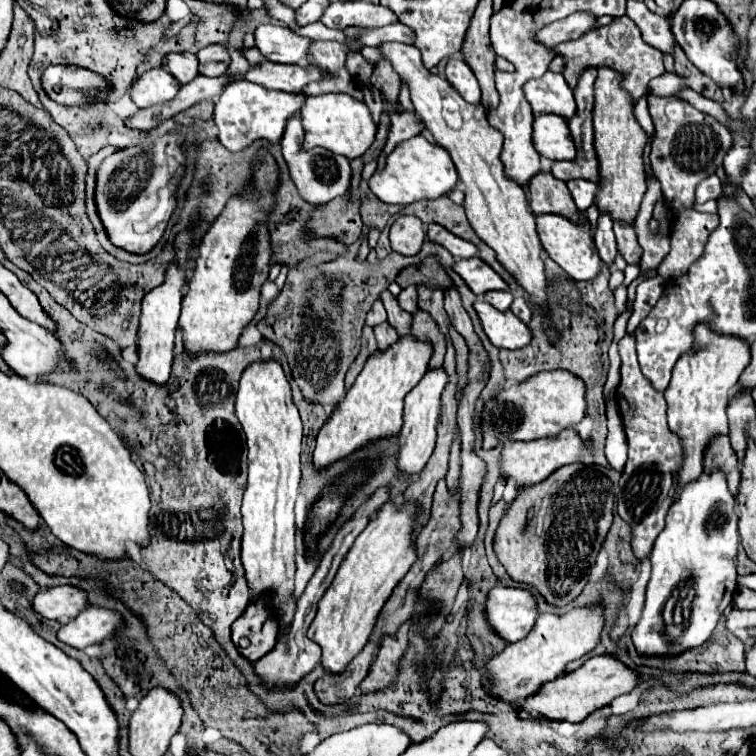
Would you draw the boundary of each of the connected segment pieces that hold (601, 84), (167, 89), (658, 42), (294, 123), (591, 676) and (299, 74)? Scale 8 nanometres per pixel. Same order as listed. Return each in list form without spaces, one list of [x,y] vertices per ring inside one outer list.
[[[601,67],[597,81],[595,81],[595,109],[593,109],[593,129],[595,129],[595,153],[599,159],[599,189],[595,193],[595,205],[599,213],[609,211],[613,221],[633,223],[641,199],[647,191],[645,183],[645,169],[643,169],[643,147],[645,147],[645,131],[639,127],[635,115],[631,97],[627,91],[621,89],[621,75],[609,67]]]
[[[157,67],[145,71],[131,83],[131,101],[143,109],[175,99],[177,91],[177,79],[165,67]]]
[[[627,1],[627,17],[635,21],[647,45],[659,49],[661,53],[673,55],[675,37],[667,25],[667,19],[661,19],[659,15],[651,13],[645,7],[645,3],[639,3],[639,1]]]
[[[295,113],[287,121],[287,129],[285,129],[285,135],[281,141],[281,151],[283,151],[283,159],[287,161],[289,175],[295,183],[301,199],[315,205],[315,207],[325,205],[335,197],[351,199],[351,193],[349,193],[349,185],[351,185],[349,161],[343,155],[335,155],[335,153],[321,149],[321,147],[315,147],[313,151],[305,151],[301,145],[303,145],[303,127],[301,127],[299,113]]]
[[[611,655],[591,657],[575,671],[559,675],[559,679],[553,679],[539,687],[535,695],[529,695],[517,705],[517,713],[521,719],[533,719],[533,721],[567,721],[567,723],[581,723],[587,715],[593,711],[609,705],[615,697],[631,693],[635,685],[639,683],[639,677],[633,669],[625,667],[621,661],[617,661]]]
[[[263,61],[251,67],[245,73],[245,79],[251,83],[259,83],[261,87],[267,89],[295,93],[303,89],[307,83],[321,79],[321,73],[313,65],[281,65],[281,63]]]

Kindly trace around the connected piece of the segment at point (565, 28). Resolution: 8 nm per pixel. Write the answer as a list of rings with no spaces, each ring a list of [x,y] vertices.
[[[575,13],[575,15],[569,15],[567,19],[559,19],[555,23],[549,23],[547,27],[541,27],[535,39],[539,39],[539,43],[547,47],[555,47],[563,41],[579,39],[583,33],[591,31],[593,23],[595,23],[595,17],[591,17],[589,13]]]

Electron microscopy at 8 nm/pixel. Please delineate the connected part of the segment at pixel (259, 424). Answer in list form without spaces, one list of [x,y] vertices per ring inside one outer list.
[[[275,361],[253,363],[241,377],[235,403],[237,419],[243,425],[249,447],[249,481],[243,493],[243,537],[241,537],[241,563],[245,569],[245,579],[251,591],[251,601],[265,597],[271,615],[279,625],[279,637],[287,635],[291,627],[291,617],[295,615],[295,499],[301,479],[301,437],[303,425],[297,407],[291,401],[291,385]]]

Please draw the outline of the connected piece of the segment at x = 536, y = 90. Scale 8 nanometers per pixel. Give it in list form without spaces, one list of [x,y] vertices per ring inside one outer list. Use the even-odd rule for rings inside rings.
[[[547,71],[541,79],[527,81],[523,85],[523,93],[533,109],[533,115],[555,113],[567,119],[575,115],[577,105],[573,99],[573,91],[569,89],[561,73]]]

